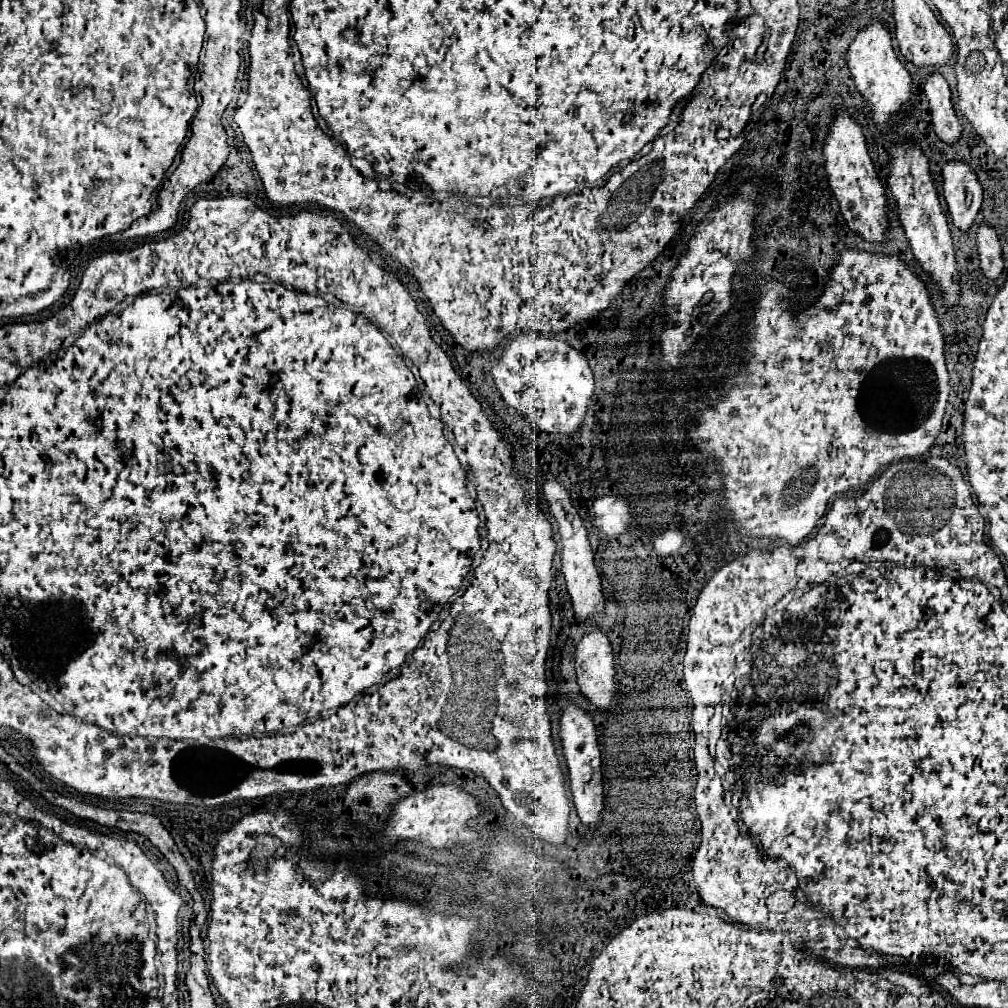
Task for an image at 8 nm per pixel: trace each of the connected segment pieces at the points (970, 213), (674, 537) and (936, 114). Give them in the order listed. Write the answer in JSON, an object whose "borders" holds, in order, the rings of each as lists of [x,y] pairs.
{"borders":[[[[951,161],[943,167],[943,189],[953,225],[961,233],[967,233],[983,201],[983,191],[975,173],[963,161]]],[[[667,529],[661,535],[657,535],[655,539],[655,551],[665,557],[665,555],[673,555],[679,551],[679,547],[685,543],[685,533],[681,529]]],[[[935,73],[925,83],[923,91],[925,91],[925,95],[929,99],[929,105],[931,105],[933,129],[937,133],[937,137],[947,145],[957,143],[961,133],[963,133],[963,127],[961,127],[959,117],[955,115],[947,81],[939,73]]]]}

